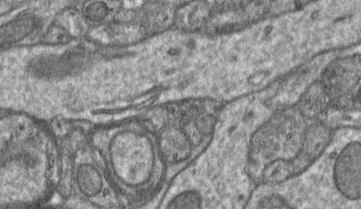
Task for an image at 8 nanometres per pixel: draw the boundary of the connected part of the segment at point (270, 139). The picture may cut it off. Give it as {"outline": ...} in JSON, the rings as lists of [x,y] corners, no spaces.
{"outline":[[[297,106],[278,108],[270,120],[253,134],[247,172],[255,184],[263,181],[264,170],[270,163],[278,159],[292,161],[302,151],[309,124]]]}

